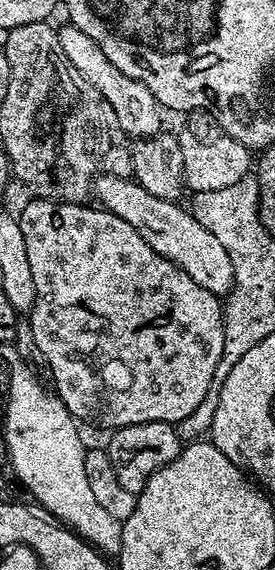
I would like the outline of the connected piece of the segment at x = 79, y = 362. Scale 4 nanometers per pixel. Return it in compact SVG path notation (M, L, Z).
M33 197L28 201L32 202L25 204L24 211L18 214L18 221L22 228L22 240L26 242L26 257L30 260L30 273L34 276L34 304L30 311L30 323L33 328L35 343L38 344L39 351L42 352L44 357L43 365L52 373L53 383L51 382L51 385L54 387L54 393L60 397L65 408L72 413L73 419L79 420L81 423L89 422L92 426L108 426L109 431L118 430L120 427L129 426L130 424L150 424L151 422L171 422L175 424L186 420L186 416L190 416L190 412L194 412L194 408L198 408L198 404L202 404L202 400L212 383L214 368L218 368L218 360L222 356L222 348L224 347L224 311L221 299L217 295L206 292L206 288L194 284L194 280L190 280L190 276L186 272L182 272L182 268L178 268L170 260L158 256L158 252L154 252L154 248L150 248L150 244L146 244L146 240L142 240L142 236L138 236L138 232L134 232L134 228L130 228L130 224L126 224L126 220L114 216L109 210L97 208L92 204L53 202L51 198Z

